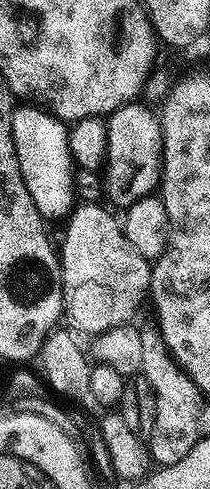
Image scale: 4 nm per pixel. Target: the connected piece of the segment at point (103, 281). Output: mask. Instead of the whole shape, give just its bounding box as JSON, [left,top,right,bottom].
[59,202,151,338]

